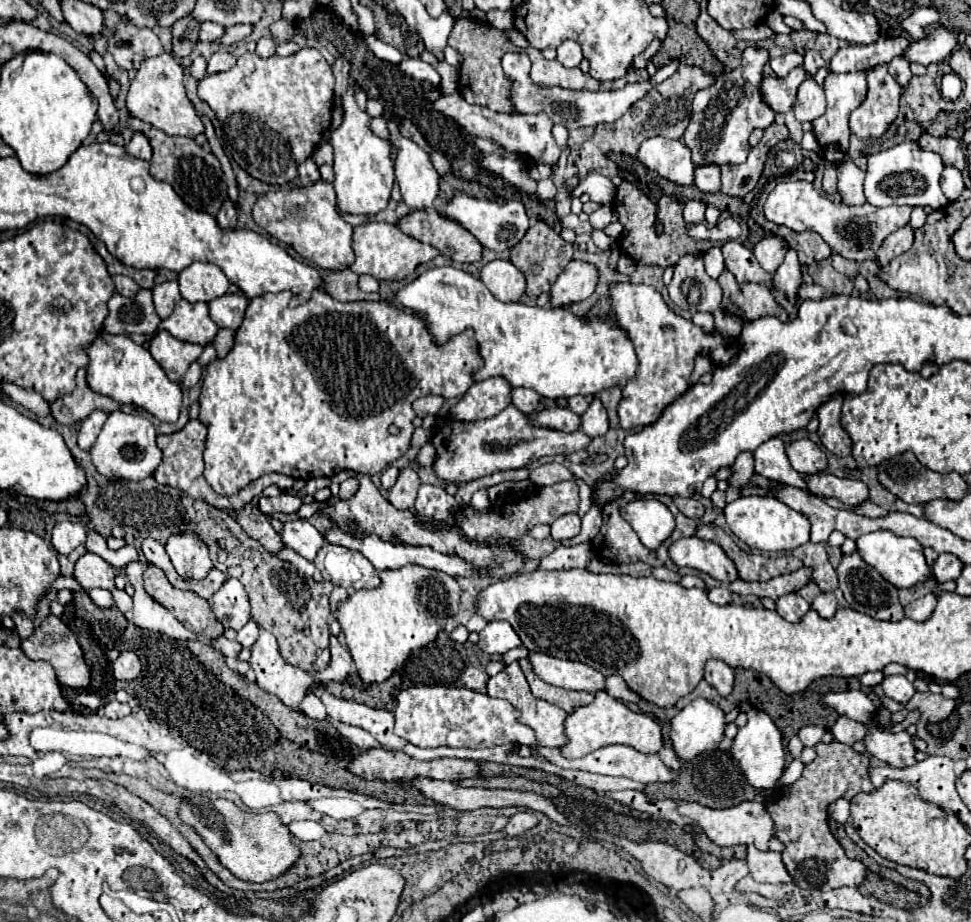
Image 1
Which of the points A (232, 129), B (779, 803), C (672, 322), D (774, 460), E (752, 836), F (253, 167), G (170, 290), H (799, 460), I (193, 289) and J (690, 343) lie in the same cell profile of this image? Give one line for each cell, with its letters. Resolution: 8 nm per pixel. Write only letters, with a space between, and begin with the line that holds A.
A F
B
C J
D
E
G
H
I

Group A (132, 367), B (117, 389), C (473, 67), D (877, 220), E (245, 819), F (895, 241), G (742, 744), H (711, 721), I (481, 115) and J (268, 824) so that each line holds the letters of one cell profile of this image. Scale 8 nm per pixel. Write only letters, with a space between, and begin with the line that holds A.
A B
C
D
E J
F
G
H
I

